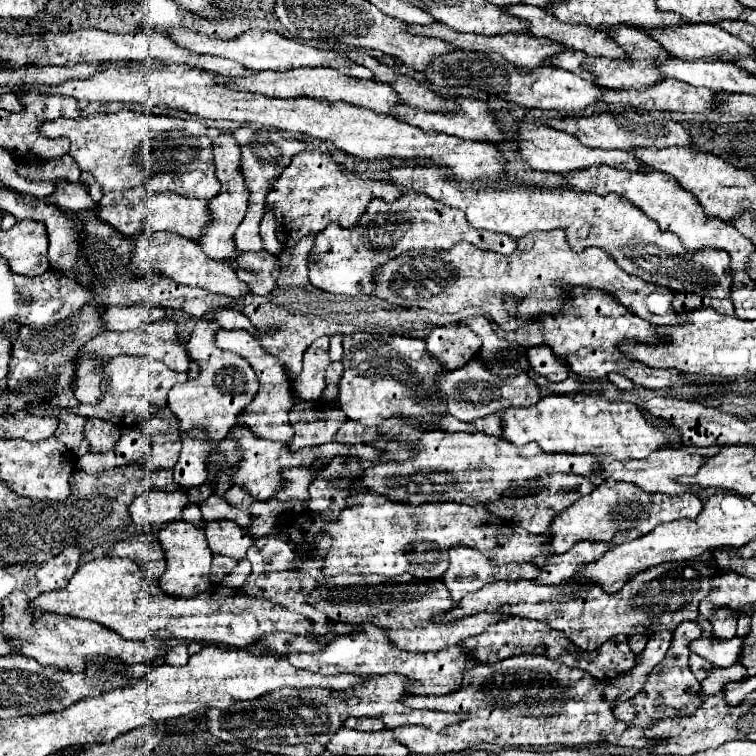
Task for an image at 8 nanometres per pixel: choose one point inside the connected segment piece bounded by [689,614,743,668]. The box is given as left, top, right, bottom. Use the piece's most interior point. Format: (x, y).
(720, 653)

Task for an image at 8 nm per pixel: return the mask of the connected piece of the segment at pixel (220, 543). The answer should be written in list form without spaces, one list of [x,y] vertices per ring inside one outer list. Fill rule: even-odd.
[[[231,520],[209,522],[205,526],[205,534],[209,540],[209,548],[215,554],[231,556],[235,560],[245,558],[245,552],[253,544],[253,540],[247,534],[243,534],[243,530],[237,524],[233,524]]]

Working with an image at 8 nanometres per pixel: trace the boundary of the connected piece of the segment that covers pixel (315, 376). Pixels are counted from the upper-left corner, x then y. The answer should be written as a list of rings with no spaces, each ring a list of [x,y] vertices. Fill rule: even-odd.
[[[317,338],[303,356],[303,372],[297,376],[295,392],[301,400],[319,400],[325,388],[325,370],[331,364],[329,360],[329,338]]]

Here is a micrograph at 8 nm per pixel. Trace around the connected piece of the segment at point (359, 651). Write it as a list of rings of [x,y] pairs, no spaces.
[[[361,624],[357,632],[335,636],[323,650],[315,654],[295,652],[289,654],[287,660],[301,670],[317,672],[317,674],[361,674],[361,676],[373,676],[373,674],[389,674],[397,672],[407,678],[405,692],[407,694],[423,694],[423,696],[443,696],[449,692],[455,692],[463,680],[463,670],[473,664],[473,660],[467,660],[463,648],[449,646],[439,652],[403,652],[389,644],[387,634],[383,628],[377,628],[373,624]]]

